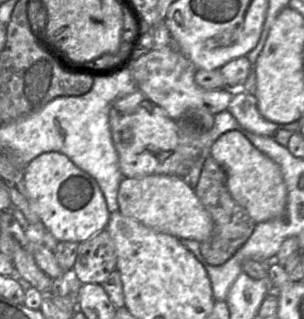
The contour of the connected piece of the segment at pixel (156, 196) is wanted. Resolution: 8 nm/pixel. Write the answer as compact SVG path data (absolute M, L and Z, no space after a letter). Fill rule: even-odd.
M147 175L123 178L120 182L117 203L122 215L134 218L155 231L172 235L178 239L204 242L213 232L213 221L194 190L177 175Z

